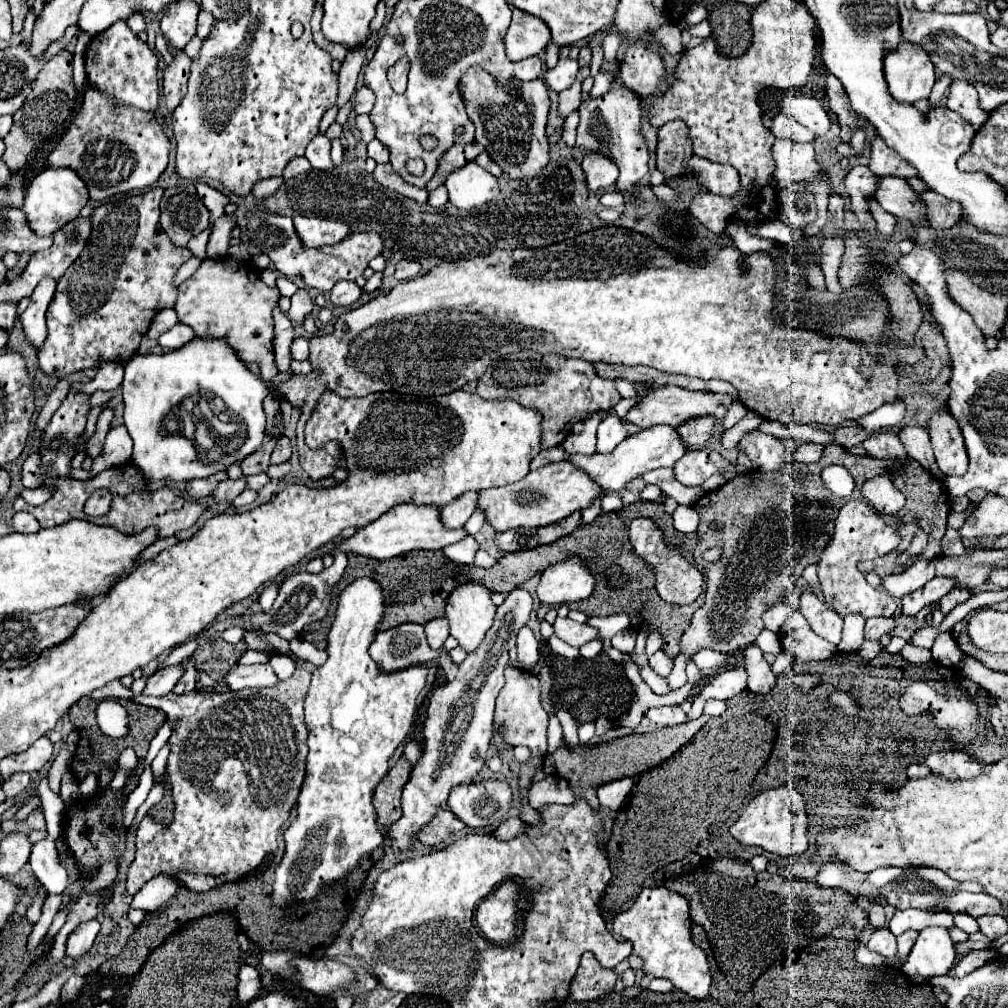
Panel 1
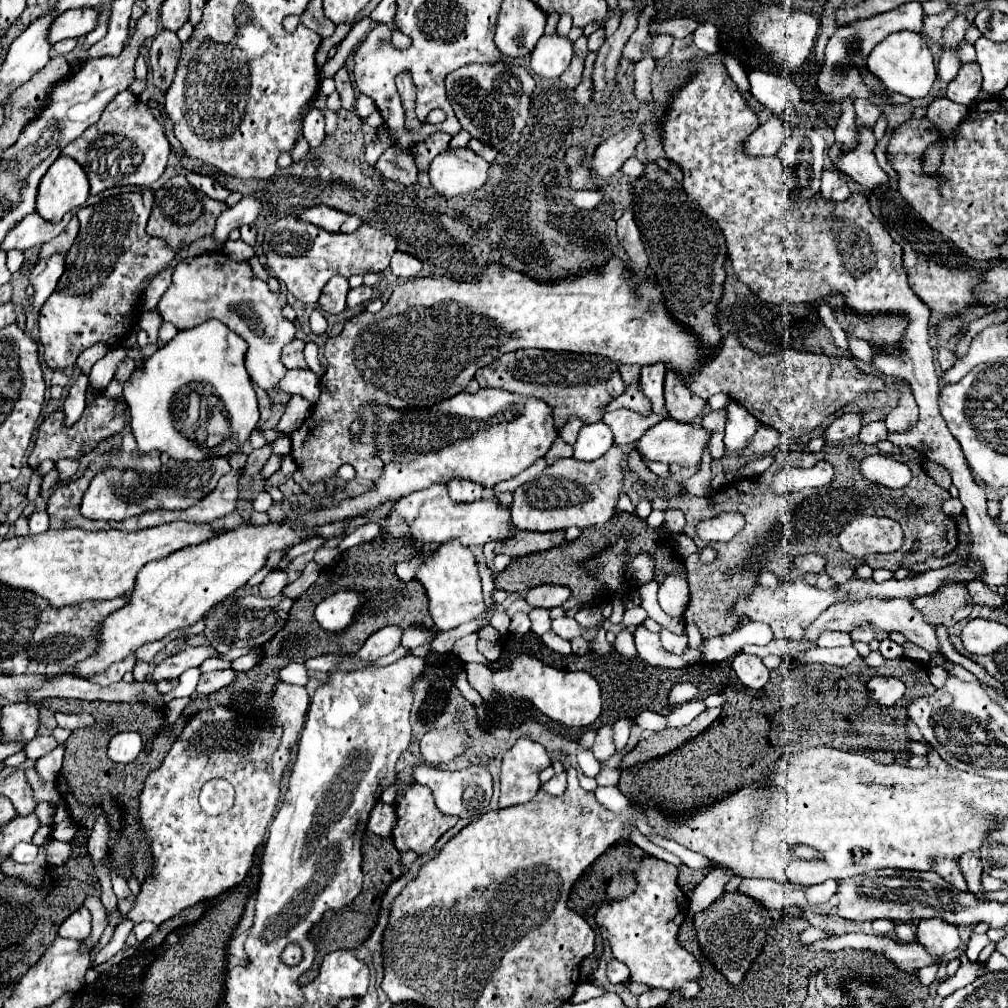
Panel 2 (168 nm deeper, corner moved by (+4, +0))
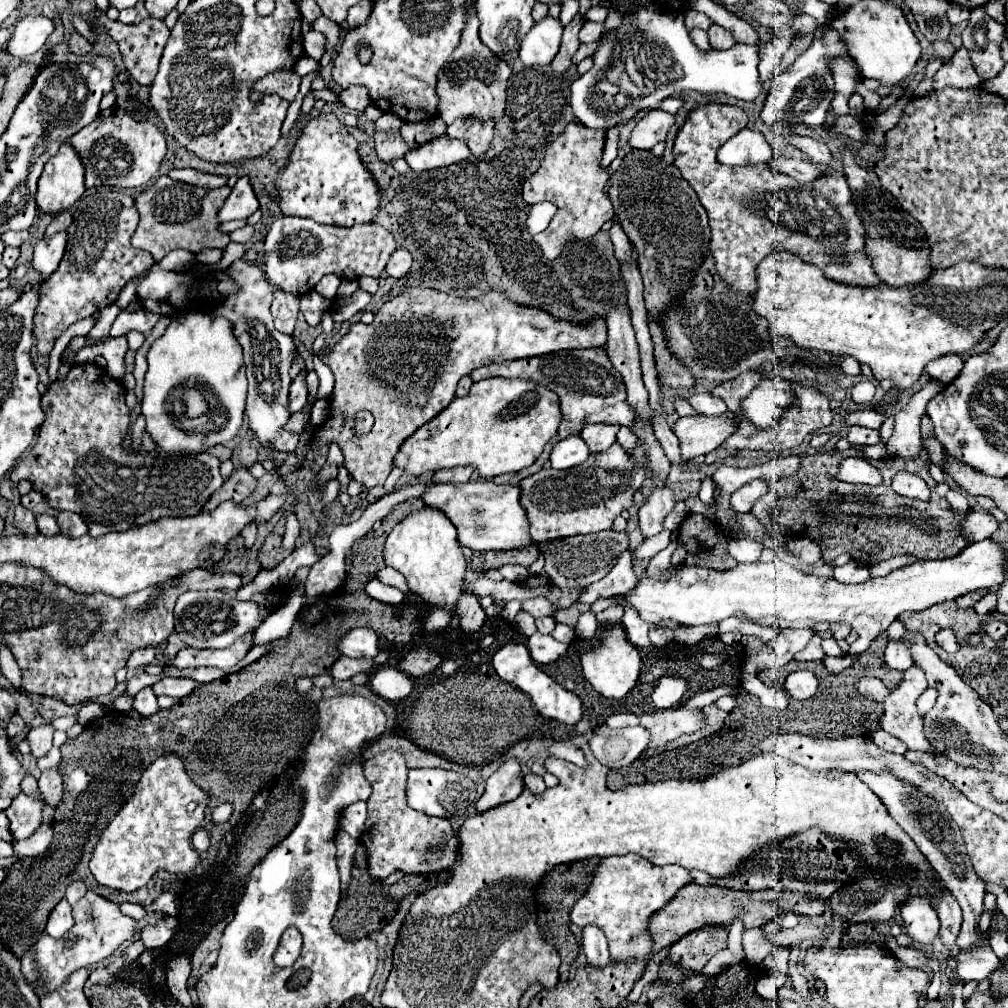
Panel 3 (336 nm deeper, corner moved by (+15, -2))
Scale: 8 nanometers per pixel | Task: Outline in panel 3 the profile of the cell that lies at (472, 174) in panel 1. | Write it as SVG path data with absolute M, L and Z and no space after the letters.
M440 135L404 155L406 163L414 171L432 171L438 167L448 167L468 157L470 157L468 145L464 145L462 139L452 139L448 135Z

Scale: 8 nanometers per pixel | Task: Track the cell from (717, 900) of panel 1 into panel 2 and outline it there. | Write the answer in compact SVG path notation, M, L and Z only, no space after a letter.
M741 891L723 893L711 907L699 911L693 919L703 953L715 965L715 969L727 977L731 985L739 985L743 981L745 973L763 949L769 929L775 929L775 911L765 909L759 901Z

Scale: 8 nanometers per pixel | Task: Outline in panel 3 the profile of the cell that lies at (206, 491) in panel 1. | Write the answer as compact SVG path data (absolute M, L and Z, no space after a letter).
M92 363L72 365L64 379L52 383L42 397L46 421L38 431L38 441L10 471L14 483L26 479L34 491L40 491L48 501L48 507L56 511L78 513L88 525L88 535L100 537L110 531L128 531L154 523L162 517L186 517L198 515L210 495L224 483L220 475L220 461L210 453L186 453L158 457L144 451L132 451L122 441L130 429L130 411L124 403L126 389L120 381L112 379L104 367Z

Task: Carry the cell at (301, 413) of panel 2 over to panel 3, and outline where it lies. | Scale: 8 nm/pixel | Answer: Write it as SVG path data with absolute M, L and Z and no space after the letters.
M302 371L300 375L294 377L292 381L292 387L290 387L290 411L296 413L300 411L304 405L306 405L306 397L308 397L308 387L306 387L306 373L308 371Z

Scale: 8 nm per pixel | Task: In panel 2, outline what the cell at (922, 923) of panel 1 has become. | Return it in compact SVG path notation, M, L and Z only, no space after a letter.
M972 933L967 949L967 957L969 961L978 961L980 952L987 944L989 944L989 942L986 934Z

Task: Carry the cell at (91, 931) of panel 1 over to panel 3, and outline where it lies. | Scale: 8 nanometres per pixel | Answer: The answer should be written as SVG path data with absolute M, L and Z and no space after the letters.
M62 899L56 909L50 913L48 917L48 923L46 923L46 933L50 937L62 937L70 927L72 927L74 919L72 919L72 909L70 909L70 903L66 899Z

